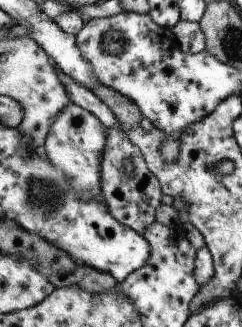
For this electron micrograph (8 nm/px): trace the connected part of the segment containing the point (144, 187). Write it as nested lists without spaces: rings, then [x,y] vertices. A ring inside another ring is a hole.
[[[120,129],[106,130],[105,154],[102,161],[102,192],[108,210],[125,225],[141,232],[155,221],[155,212],[160,206],[163,192],[157,178],[149,171],[141,150]],[[131,158],[135,164],[134,176],[129,175],[123,162]]]

